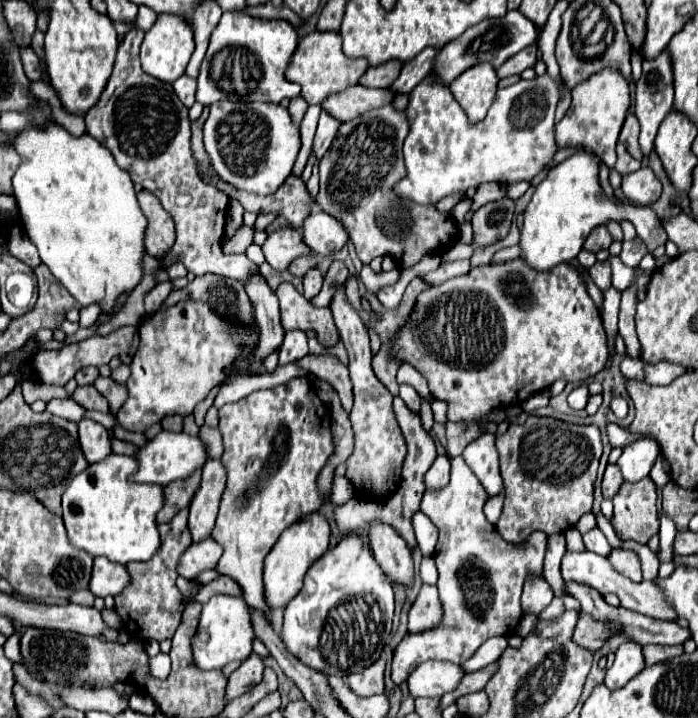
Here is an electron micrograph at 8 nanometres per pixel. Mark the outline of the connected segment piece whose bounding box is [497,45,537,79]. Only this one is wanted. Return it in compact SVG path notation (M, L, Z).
M537 45L533 47L525 47L525 51L519 51L517 55L513 55L511 59L507 59L499 69L497 69L497 77L509 77L509 75L519 75L521 71L525 71L527 67L533 67L533 63L537 61Z

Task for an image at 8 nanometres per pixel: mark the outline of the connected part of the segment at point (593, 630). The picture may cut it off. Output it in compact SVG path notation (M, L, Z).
M581 611L577 627L573 631L573 641L595 655L615 635L619 635L617 623L601 623L601 621L589 619L589 615Z

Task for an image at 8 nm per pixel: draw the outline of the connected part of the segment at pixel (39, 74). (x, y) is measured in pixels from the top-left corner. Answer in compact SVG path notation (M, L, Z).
M31 47L21 49L21 59L23 59L23 67L25 67L25 75L31 81L43 81L43 67L39 57L33 53Z

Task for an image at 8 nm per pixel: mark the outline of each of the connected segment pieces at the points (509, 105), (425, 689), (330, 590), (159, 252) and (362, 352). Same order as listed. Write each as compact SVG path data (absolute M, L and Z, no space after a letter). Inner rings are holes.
M545 73L543 77L535 77L531 81L519 81L517 85L497 91L487 117L477 125L469 125L467 115L463 113L461 107L457 107L449 87L423 79L409 93L409 107L405 113L409 117L411 131L403 145L407 177L397 183L395 193L419 205L435 205L439 199L447 195L465 193L469 187L479 187L481 183L489 183L489 181L501 185L515 185L519 181L529 183L537 173L543 171L543 167L557 153L553 125L555 125L555 109L559 101L561 101L559 83Z
M425 661L407 679L409 695L417 697L443 697L453 691L463 679L463 669L449 661Z
M345 535L333 549L329 549L323 559L317 559L317 565L311 565L303 589L295 595L293 601L289 601L285 609L285 623L281 631L281 639L289 653L293 653L301 663L305 663L311 669L317 669L325 673L329 667L325 667L325 659L319 653L319 635L325 627L325 619L337 603L343 603L345 599L351 599L361 593L371 593L377 599L377 605L381 611L389 617L393 617L393 589L387 581L381 567L377 567L377 561L373 559L373 553L369 551L369 545L357 535Z
M141 191L137 193L139 205L143 215L149 221L147 227L147 237L145 237L145 247L147 253L155 259L163 259L165 251L171 249L173 239L175 239L175 225L171 215L163 209L163 205L159 203L159 199L155 195L151 195L149 191Z
M339 283L335 285L331 313L335 317L335 325L339 329L341 341L349 353L349 373L353 381L353 393L355 393L355 405L351 411L351 423L355 431L355 451L347 459L347 479L353 483L358 494L361 488L366 486L369 491L375 493L375 499L382 497L386 500L389 495L392 497L399 487L401 479L401 465L407 455L405 439L401 435L401 429L397 425L395 413L393 413L393 397L391 393L377 381L373 369L371 369L371 349L369 349L369 333L363 325L357 311L349 305L345 287Z

